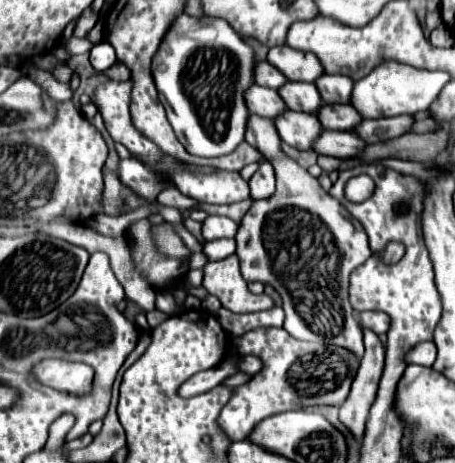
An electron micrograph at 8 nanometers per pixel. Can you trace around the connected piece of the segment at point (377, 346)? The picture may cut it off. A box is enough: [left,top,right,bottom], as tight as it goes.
[340,327,384,439]

